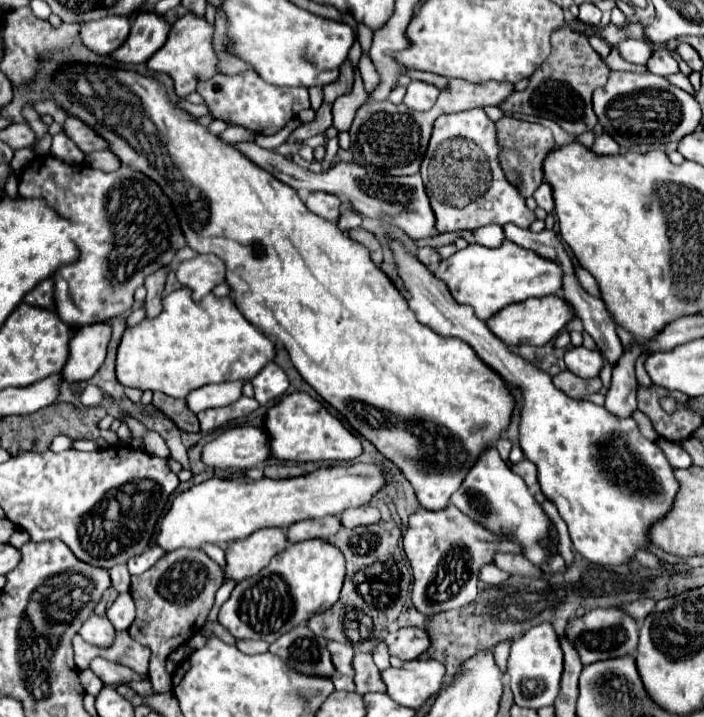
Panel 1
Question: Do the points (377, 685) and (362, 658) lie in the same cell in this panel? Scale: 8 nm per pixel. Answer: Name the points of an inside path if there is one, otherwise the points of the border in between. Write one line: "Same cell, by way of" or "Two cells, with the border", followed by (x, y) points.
Same cell, by way of (374, 676)

